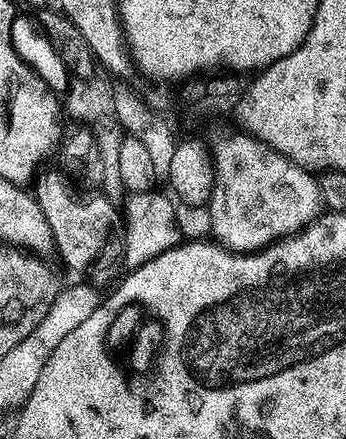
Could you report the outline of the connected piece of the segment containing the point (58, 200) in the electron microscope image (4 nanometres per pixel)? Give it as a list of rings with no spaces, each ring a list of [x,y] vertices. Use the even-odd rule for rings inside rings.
[[[60,174],[43,175],[36,180],[35,198],[39,209],[43,209],[47,225],[51,225],[56,254],[61,254],[67,266],[82,267],[85,270],[84,282],[98,289],[108,288],[122,274],[125,262],[125,222],[122,214],[118,208],[116,211],[115,203],[101,193],[94,194],[97,195],[94,199],[76,199],[74,188]]]

